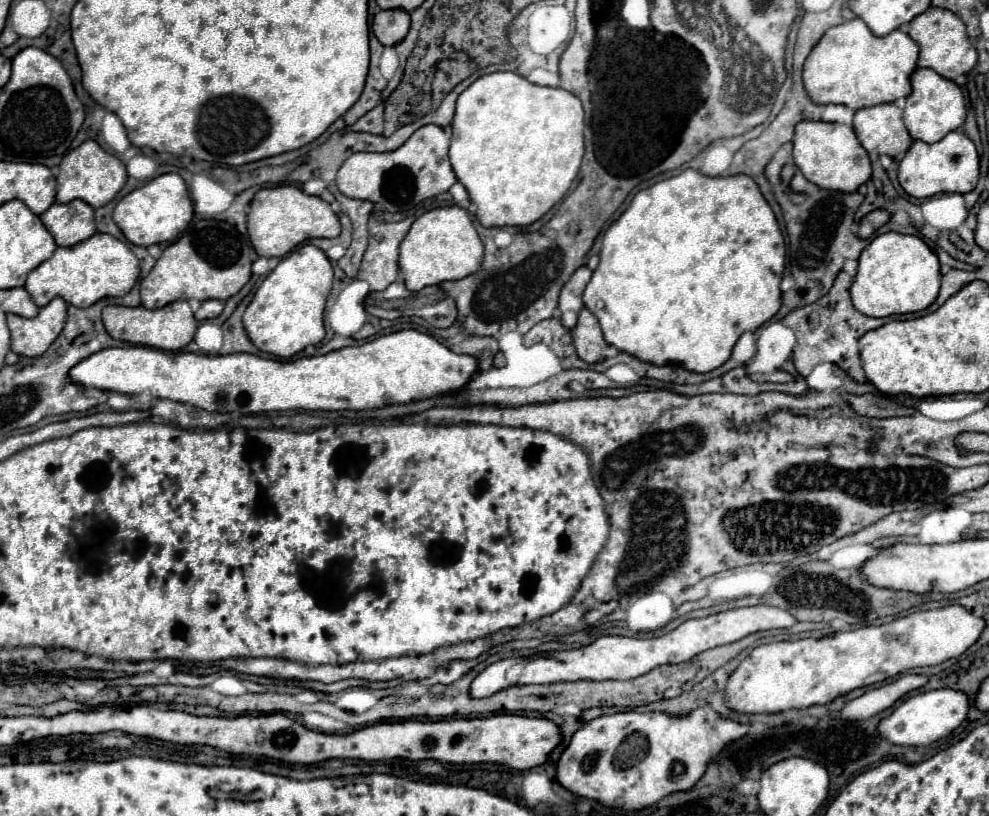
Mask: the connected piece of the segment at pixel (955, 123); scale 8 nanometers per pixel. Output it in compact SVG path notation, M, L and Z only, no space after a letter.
M915 69L911 75L911 85L913 85L913 91L907 97L907 103L903 109L903 121L913 139L925 141L925 143L937 143L947 133L961 129L961 125L965 123L967 109L965 109L963 93L957 87L957 83L943 79L931 69Z

